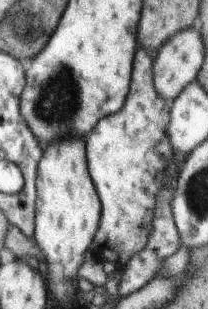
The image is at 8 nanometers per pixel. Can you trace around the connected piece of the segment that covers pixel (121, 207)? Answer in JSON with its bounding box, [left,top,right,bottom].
[85,48,172,267]

